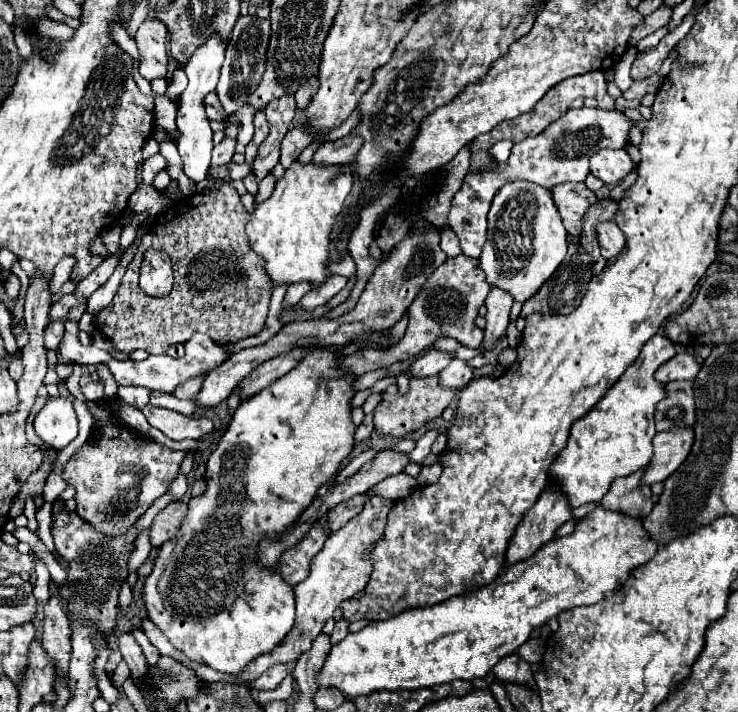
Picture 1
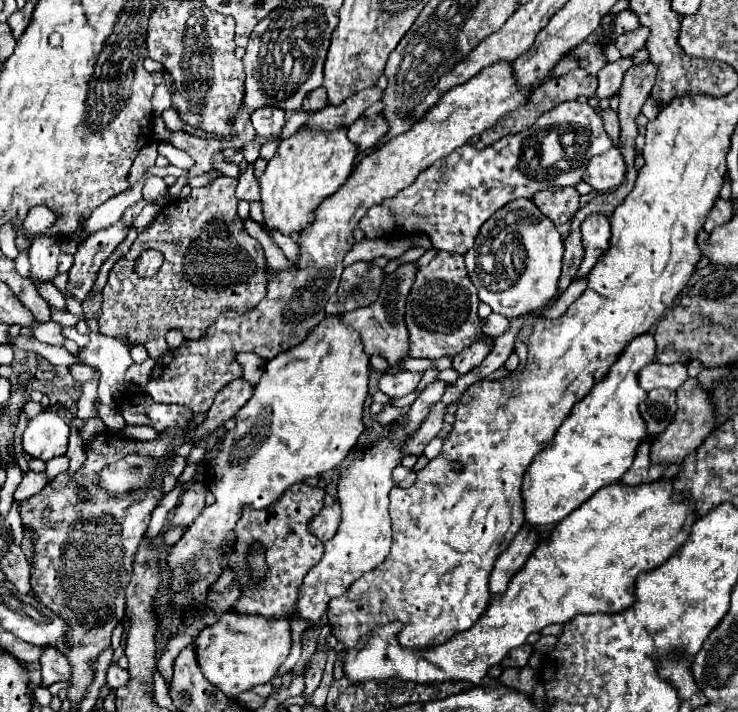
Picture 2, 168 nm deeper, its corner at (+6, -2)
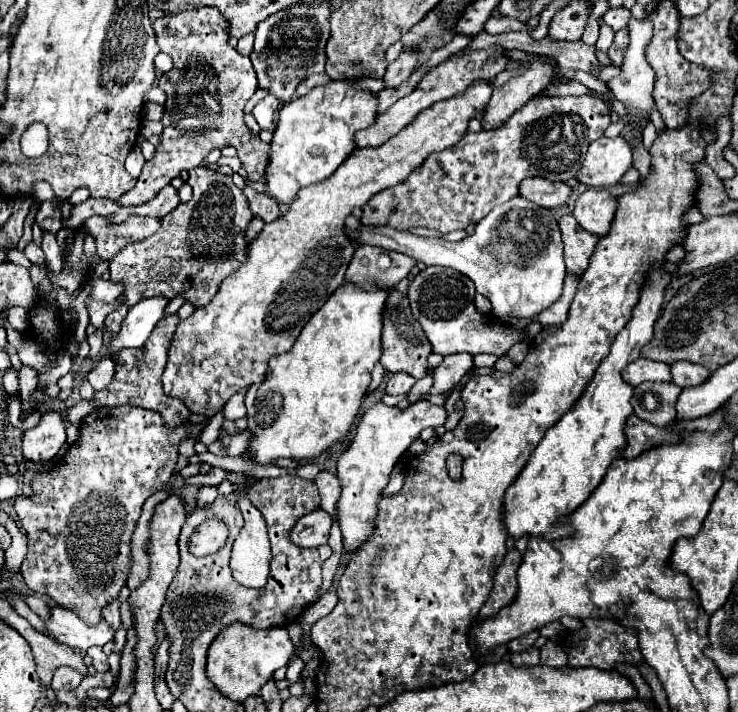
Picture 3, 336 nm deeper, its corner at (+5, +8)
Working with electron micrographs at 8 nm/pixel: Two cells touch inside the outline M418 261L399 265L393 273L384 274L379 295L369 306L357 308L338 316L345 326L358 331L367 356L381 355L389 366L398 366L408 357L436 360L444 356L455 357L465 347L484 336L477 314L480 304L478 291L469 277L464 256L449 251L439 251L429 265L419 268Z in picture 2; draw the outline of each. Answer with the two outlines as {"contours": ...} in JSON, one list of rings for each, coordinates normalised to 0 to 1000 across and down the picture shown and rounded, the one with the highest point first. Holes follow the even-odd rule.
{"contours":[[[[595,353],[581,372],[568,376],[562,396],[550,420],[549,456],[554,468],[553,501],[591,506],[602,500],[617,501],[630,487],[656,472],[646,441],[650,427],[648,409],[636,389],[629,360],[608,353]]],[[[557,367],[541,372],[533,383],[520,385],[514,414],[500,430],[484,433],[458,444],[467,458],[485,465],[491,487],[497,500],[516,499],[527,508],[527,514],[539,514],[545,506],[553,503],[554,468],[549,456],[550,420],[562,396],[568,375],[566,367]]]]}

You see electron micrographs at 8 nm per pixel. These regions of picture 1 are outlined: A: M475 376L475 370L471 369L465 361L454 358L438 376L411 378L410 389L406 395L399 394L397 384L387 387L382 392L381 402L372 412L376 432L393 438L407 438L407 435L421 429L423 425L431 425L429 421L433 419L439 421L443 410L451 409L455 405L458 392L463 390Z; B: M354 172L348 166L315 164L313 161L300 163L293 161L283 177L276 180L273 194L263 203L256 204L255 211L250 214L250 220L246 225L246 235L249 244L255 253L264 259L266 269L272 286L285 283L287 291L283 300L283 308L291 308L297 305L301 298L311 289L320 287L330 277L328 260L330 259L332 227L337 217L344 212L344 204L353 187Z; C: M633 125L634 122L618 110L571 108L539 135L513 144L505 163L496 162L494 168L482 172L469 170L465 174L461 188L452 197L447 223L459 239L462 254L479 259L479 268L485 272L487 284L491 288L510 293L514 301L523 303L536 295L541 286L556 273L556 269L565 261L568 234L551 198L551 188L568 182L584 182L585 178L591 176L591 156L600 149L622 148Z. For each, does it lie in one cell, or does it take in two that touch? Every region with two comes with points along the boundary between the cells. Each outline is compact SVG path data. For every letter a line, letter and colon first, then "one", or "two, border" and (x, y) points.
A: two, border (438, 376), (437, 381), (440, 384), (447, 388), (455, 388), (458, 391)
B: two, border (288, 286), (298, 280), (308, 280), (314, 286)
C: two, border (550, 189), (529, 180), (508, 181), (490, 203), (486, 238), (478, 258)

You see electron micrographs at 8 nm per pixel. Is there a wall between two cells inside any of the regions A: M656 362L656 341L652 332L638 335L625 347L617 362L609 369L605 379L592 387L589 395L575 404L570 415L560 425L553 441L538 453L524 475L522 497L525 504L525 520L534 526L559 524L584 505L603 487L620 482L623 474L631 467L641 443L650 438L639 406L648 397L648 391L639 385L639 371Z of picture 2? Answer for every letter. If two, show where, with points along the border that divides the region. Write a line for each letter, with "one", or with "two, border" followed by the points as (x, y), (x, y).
A: one

